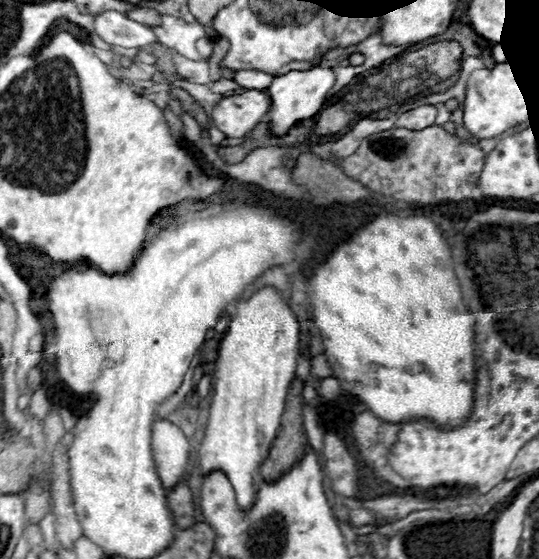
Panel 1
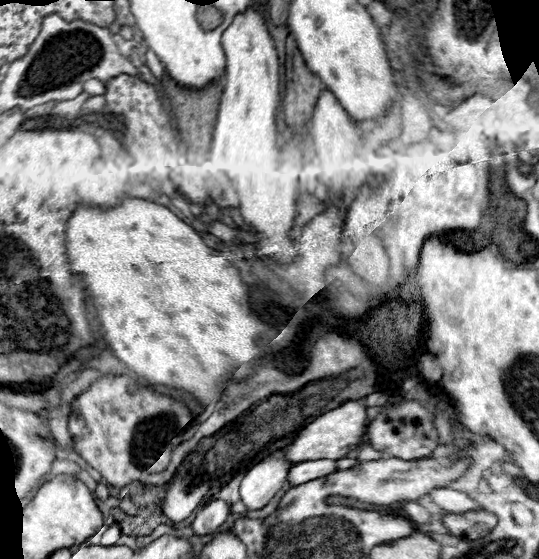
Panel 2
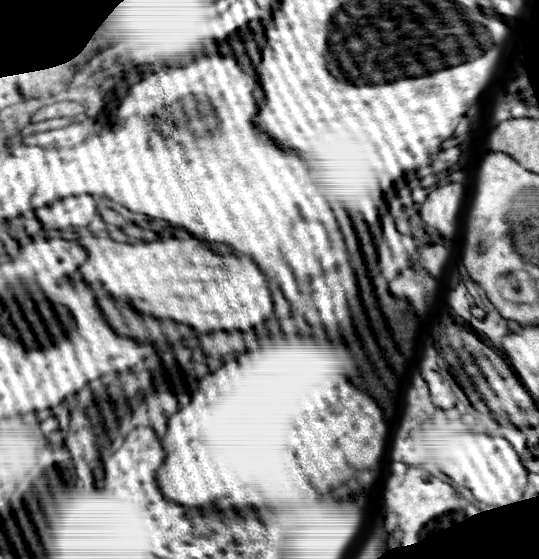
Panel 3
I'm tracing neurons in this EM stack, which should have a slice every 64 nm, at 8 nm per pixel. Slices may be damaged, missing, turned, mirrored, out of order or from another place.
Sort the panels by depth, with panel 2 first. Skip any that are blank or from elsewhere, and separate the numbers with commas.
2, 1, 3

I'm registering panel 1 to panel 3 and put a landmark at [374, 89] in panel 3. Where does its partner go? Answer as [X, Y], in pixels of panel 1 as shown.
[87, 157]

